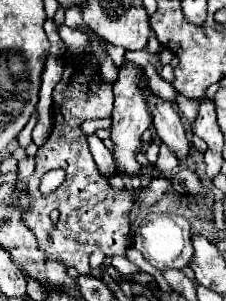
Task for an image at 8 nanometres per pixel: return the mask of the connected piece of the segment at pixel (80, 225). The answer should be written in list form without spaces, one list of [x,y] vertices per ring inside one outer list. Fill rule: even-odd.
[[[68,56],[64,64],[66,74],[52,92],[54,126],[48,140],[38,148],[36,170],[28,178],[32,208],[24,214],[24,222],[34,232],[40,250],[56,256],[66,266],[74,266],[80,274],[90,274],[88,258],[96,248],[102,250],[106,256],[125,256],[129,246],[128,212],[132,206],[132,198],[128,190],[118,192],[110,188],[106,176],[98,172],[96,162],[88,150],[86,134],[80,128],[84,120],[110,118],[114,104],[112,86],[102,84],[102,76],[94,66],[90,66],[90,60],[86,56]],[[56,168],[62,168],[66,172],[62,186],[58,186],[52,194],[42,194],[38,190],[40,176]],[[54,212],[58,212],[56,222],[52,218]]]

